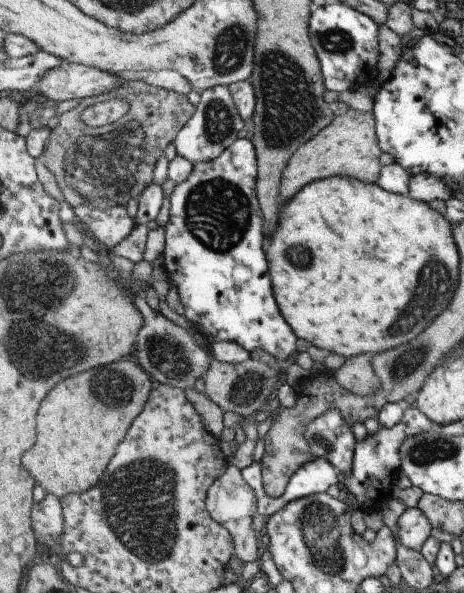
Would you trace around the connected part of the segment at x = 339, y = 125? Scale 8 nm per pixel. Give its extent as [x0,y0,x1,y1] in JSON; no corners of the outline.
[282,108,382,204]

